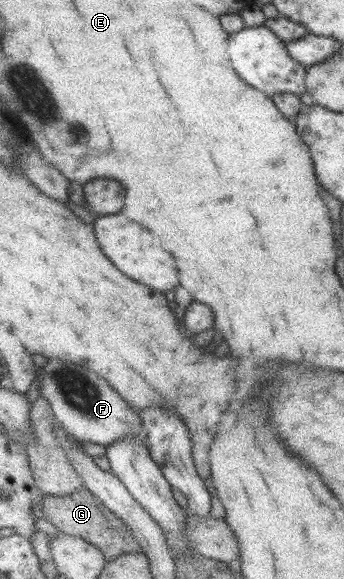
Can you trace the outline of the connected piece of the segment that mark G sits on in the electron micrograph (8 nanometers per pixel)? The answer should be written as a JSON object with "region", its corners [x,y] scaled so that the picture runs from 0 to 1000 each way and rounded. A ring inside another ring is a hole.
{"region":[[[244,841],[198,855],[128,857],[119,862],[119,883],[180,922],[212,924],[262,936],[297,955],[302,969],[326,969],[358,955],[401,955],[407,940],[390,931],[372,908],[326,886],[259,845]]]}

